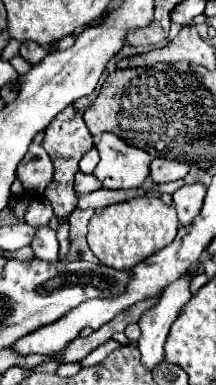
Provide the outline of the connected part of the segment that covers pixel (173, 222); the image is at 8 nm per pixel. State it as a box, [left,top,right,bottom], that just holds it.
[88,196,180,270]

